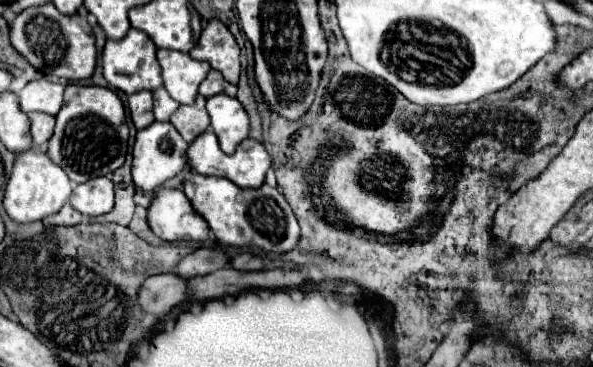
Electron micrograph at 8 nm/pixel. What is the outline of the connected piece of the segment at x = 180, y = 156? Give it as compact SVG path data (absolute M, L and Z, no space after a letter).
M153 122L151 126L137 132L133 144L133 182L143 192L155 192L163 182L177 176L187 164L189 144L169 122Z

